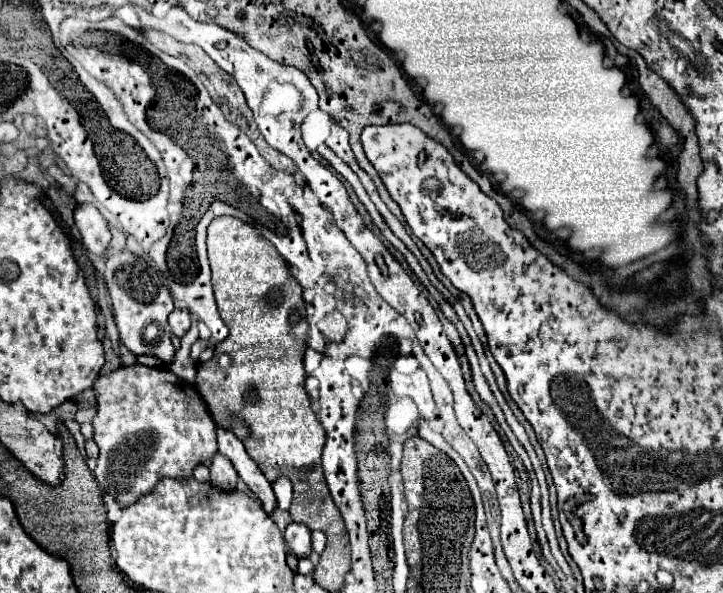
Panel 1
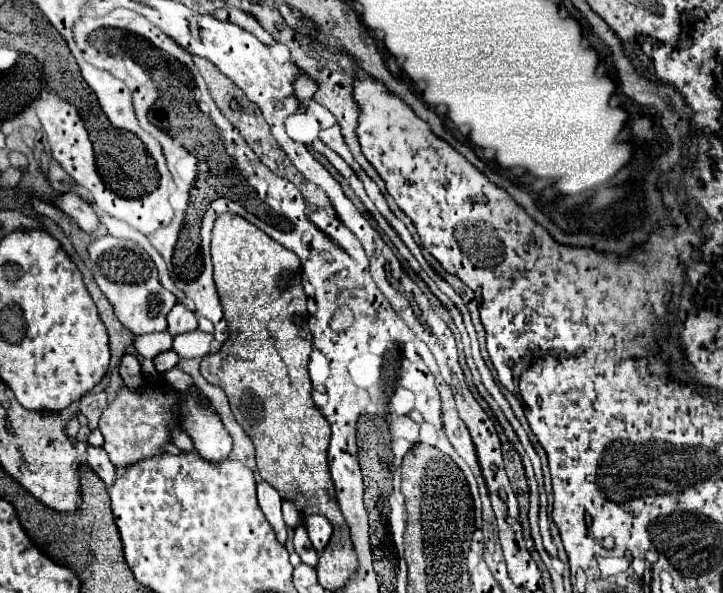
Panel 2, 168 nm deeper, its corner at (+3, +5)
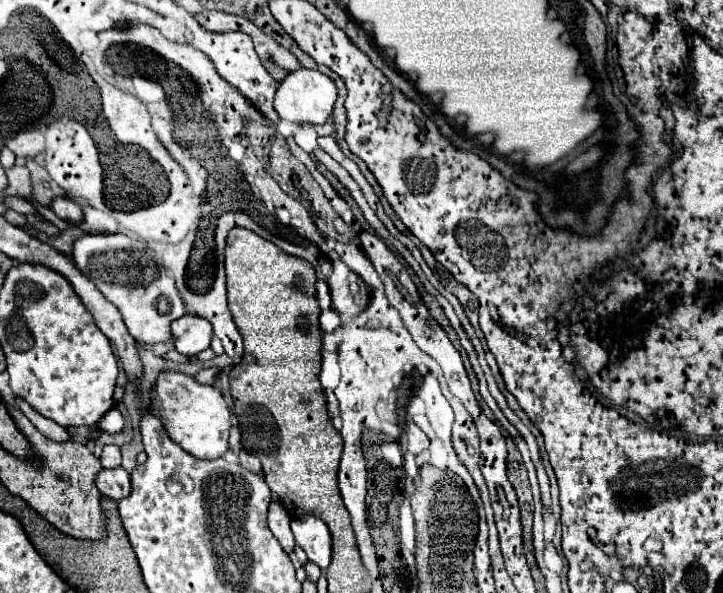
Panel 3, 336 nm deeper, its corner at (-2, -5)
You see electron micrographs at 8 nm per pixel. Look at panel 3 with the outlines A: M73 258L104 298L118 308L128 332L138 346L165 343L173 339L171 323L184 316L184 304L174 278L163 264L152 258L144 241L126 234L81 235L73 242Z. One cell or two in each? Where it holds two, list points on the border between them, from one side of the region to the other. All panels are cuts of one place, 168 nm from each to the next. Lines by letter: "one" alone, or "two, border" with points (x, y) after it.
A: one

